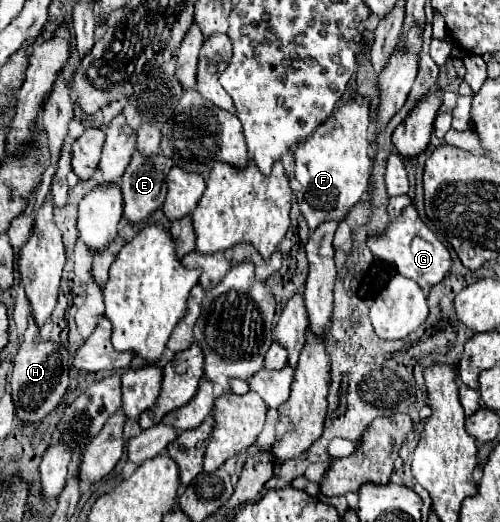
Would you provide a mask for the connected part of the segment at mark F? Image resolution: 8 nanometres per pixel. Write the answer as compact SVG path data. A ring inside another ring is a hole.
M365 96L351 98L345 106L335 110L317 130L307 136L305 140L297 142L295 148L295 178L301 182L301 190L297 192L297 204L309 224L309 230L315 230L323 220L339 220L343 214L347 214L365 194L369 186L369 174L371 174L371 158L369 158L369 142L367 142L367 130L369 130L369 100Z

